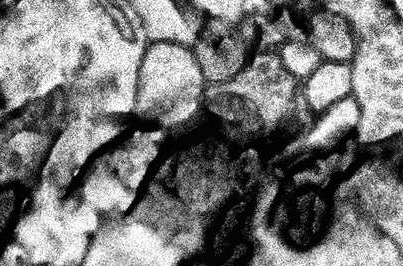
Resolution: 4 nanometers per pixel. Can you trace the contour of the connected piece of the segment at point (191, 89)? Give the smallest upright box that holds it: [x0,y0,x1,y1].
[137,43,207,130]

